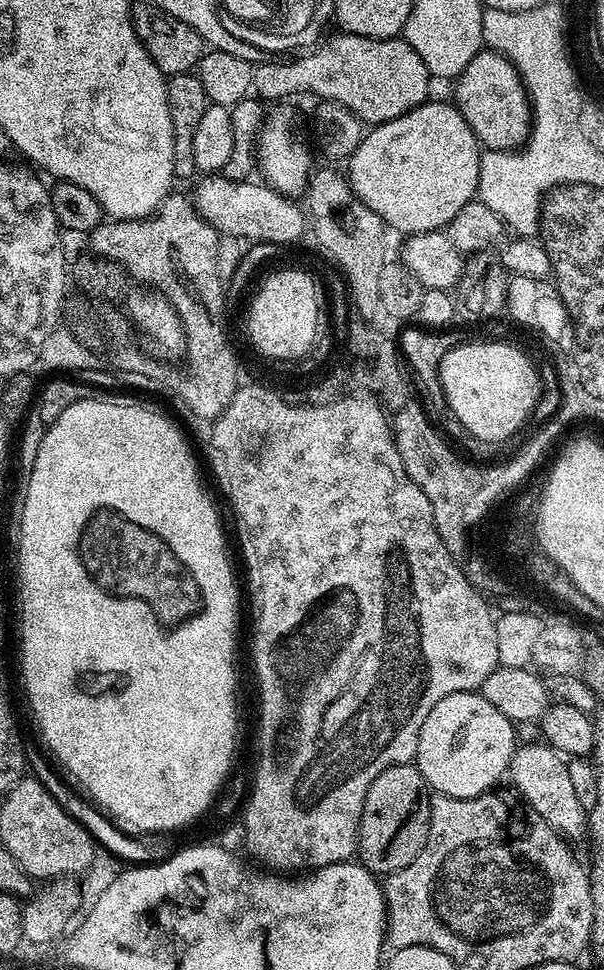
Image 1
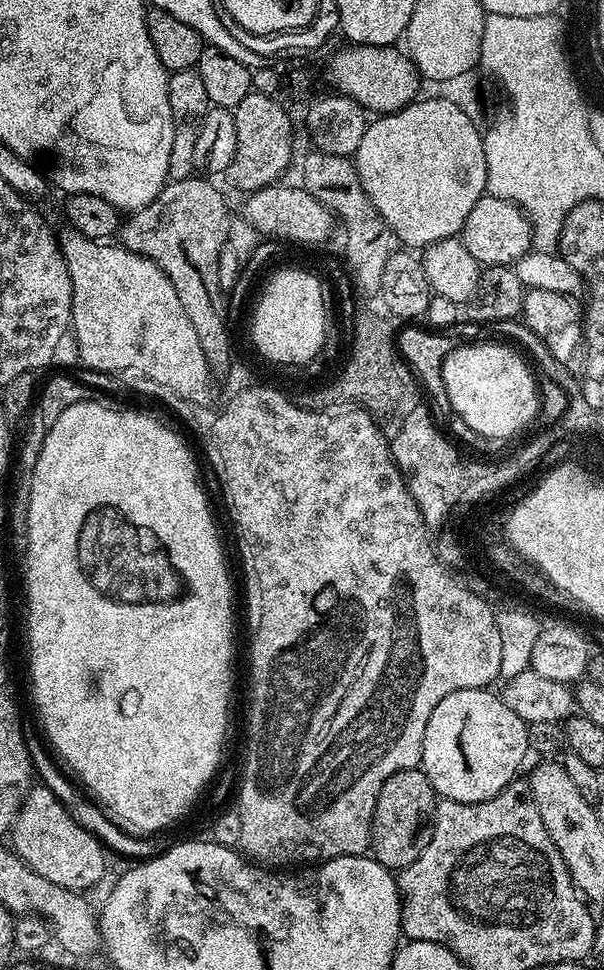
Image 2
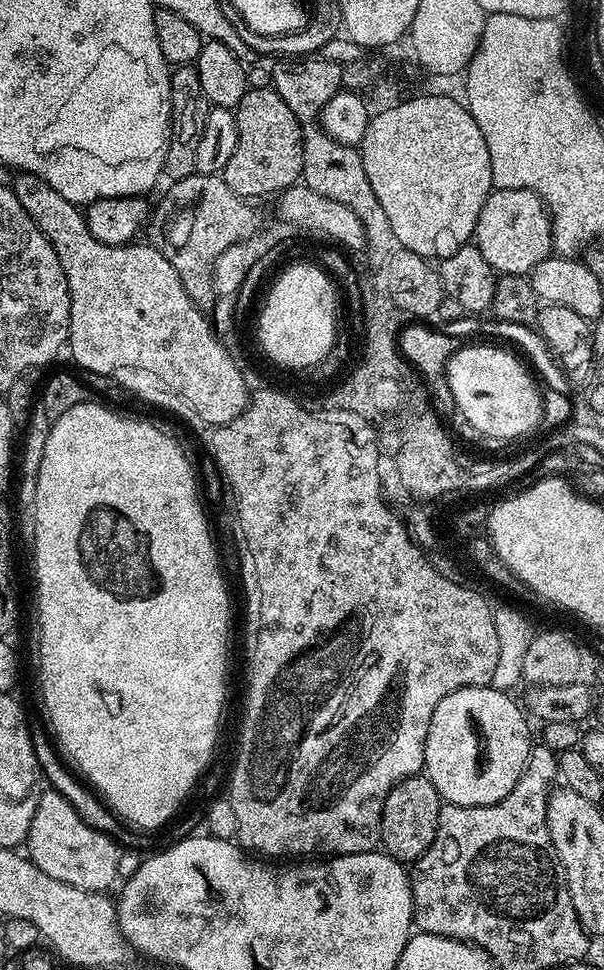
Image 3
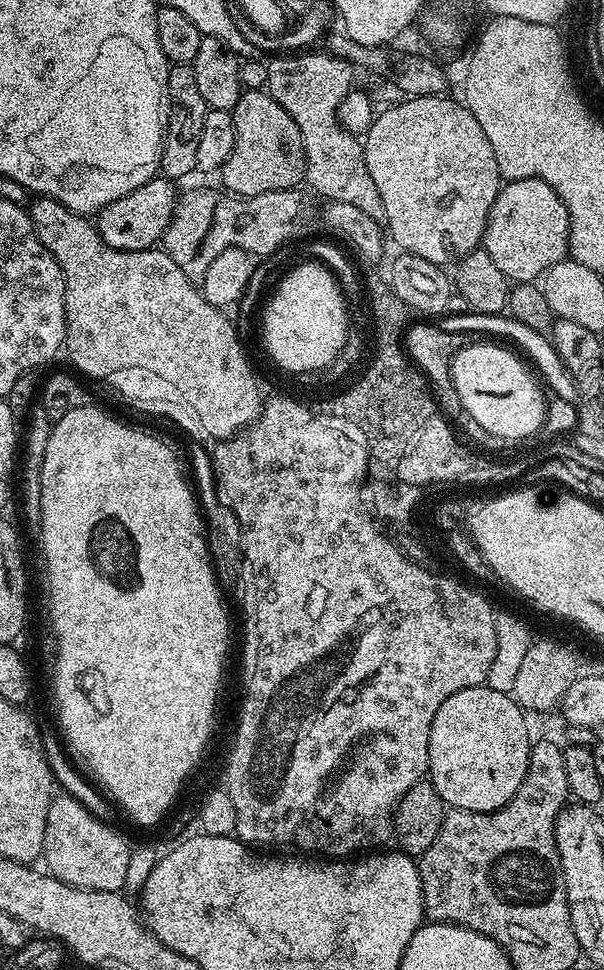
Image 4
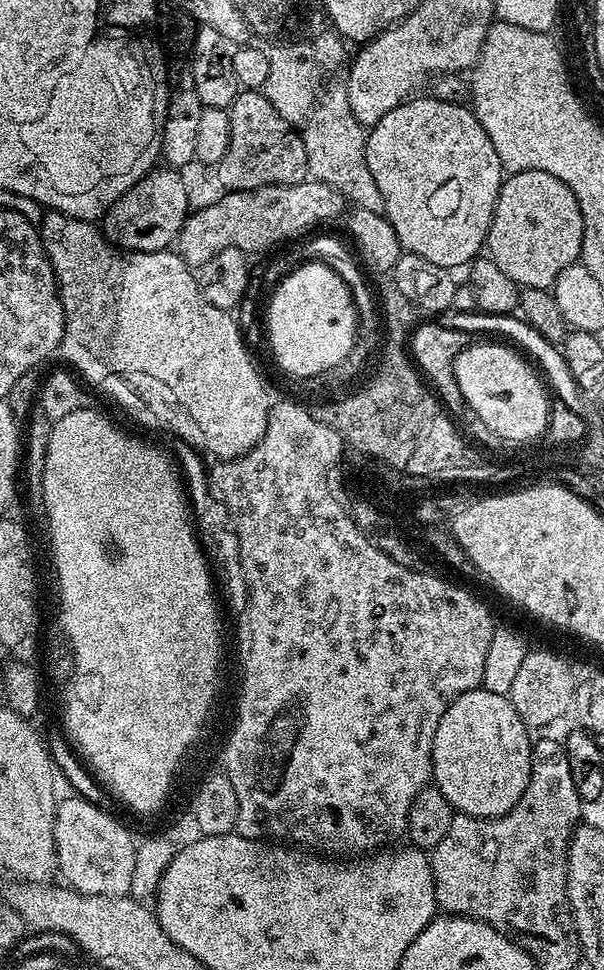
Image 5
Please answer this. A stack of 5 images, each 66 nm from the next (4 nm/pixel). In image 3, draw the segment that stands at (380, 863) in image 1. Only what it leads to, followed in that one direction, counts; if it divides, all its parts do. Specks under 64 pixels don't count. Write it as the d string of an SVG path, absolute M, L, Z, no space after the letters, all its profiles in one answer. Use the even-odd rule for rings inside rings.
M427 775L408 776L402 782L398 782L394 790L386 794L386 802L382 806L380 844L383 851L401 862L419 860L438 834L441 803L438 790L428 781Z

